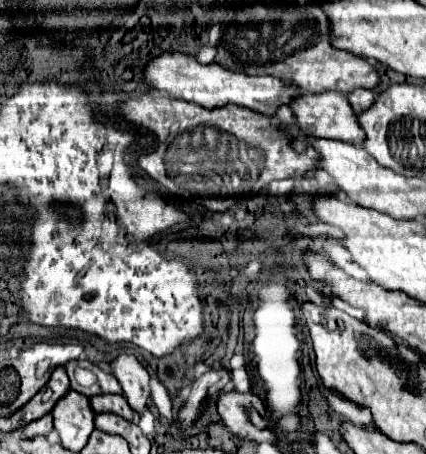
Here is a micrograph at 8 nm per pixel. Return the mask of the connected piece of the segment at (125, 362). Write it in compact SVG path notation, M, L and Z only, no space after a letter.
M119 355L113 363L113 373L123 387L123 395L135 413L143 413L143 409L151 401L149 373L141 367L141 363L133 355Z

